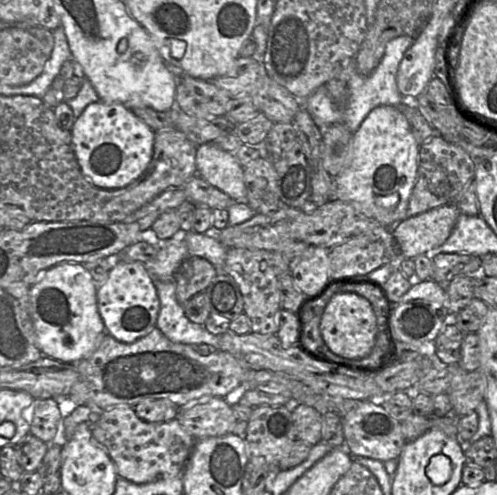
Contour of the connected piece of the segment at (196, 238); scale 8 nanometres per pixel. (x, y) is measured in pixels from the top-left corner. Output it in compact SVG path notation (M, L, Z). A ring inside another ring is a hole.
M194 230L187 231L185 241L189 256L197 256L208 260L217 270L217 274L218 272L224 272L228 247L205 233L197 233Z

